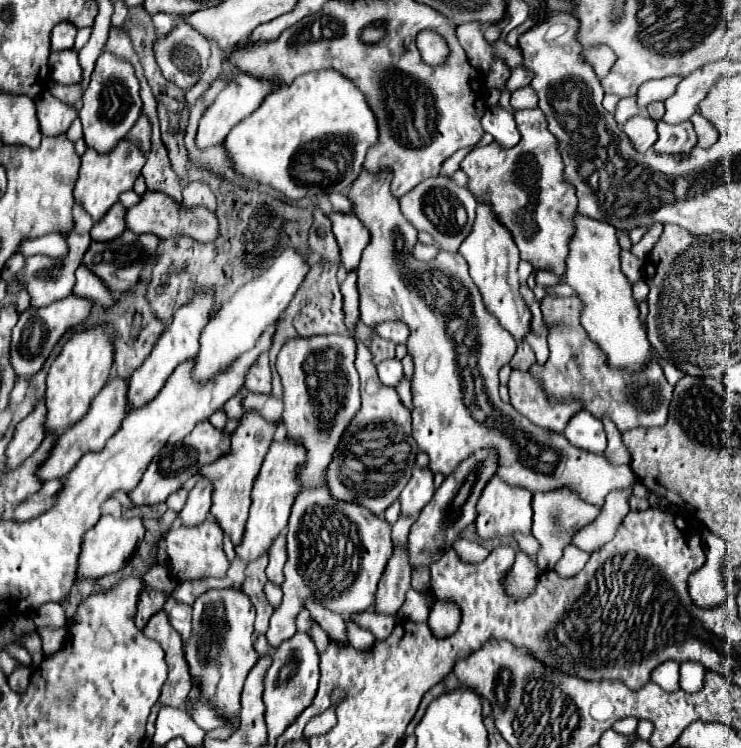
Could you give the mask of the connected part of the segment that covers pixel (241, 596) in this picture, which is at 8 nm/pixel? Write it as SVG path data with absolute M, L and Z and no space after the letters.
M222 588L208 590L194 602L194 640L184 648L190 674L202 684L206 698L214 708L238 728L240 692L250 668L258 662L252 642L254 632L254 604L242 590Z

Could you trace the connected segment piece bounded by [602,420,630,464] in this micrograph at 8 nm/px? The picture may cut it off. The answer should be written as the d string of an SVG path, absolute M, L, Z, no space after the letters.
M602 420L602 422L606 428L606 436L608 436L608 446L604 450L606 460L612 464L630 464L630 454L620 440L620 430L616 428L616 424L612 420Z

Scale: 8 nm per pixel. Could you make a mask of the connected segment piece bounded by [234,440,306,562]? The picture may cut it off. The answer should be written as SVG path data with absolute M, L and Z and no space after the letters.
M284 440L284 442L272 442L264 464L254 480L254 488L252 488L252 506L250 506L250 518L246 522L246 530L242 536L242 542L238 546L234 546L234 552L240 560L244 562L252 562L258 556L262 556L272 540L286 528L288 524L288 516L290 516L290 506L294 504L296 494L300 492L300 480L296 478L296 468L304 462L304 448L298 442L292 440Z

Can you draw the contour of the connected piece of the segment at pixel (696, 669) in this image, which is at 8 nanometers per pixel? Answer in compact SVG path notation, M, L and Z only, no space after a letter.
M682 662L680 664L680 688L684 692L698 692L704 686L706 668L698 662Z

